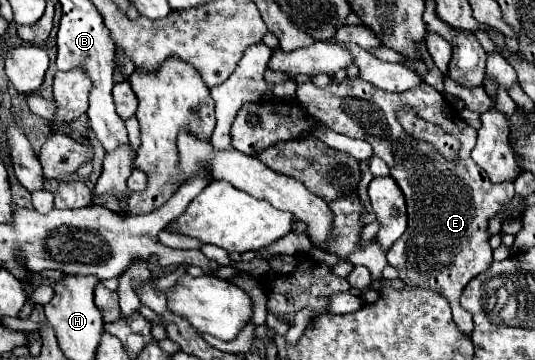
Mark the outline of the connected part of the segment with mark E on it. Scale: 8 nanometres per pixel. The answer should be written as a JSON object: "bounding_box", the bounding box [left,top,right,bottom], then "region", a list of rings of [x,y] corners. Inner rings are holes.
{"bounding_box":[296,77,514,335],"region":[[[344,77],[342,81],[332,79],[332,83],[324,89],[304,83],[298,85],[296,93],[310,117],[328,125],[336,133],[368,141],[374,155],[386,161],[390,175],[402,189],[408,205],[408,229],[386,253],[388,263],[398,269],[400,279],[406,285],[432,289],[444,295],[450,303],[456,327],[464,335],[470,335],[472,315],[460,307],[458,299],[466,283],[490,267],[492,249],[488,243],[488,221],[514,197],[514,185],[510,181],[494,185],[486,171],[470,159],[470,151],[476,143],[476,129],[472,129],[428,83],[420,83],[404,93],[390,93],[372,87],[360,77]],[[402,107],[410,107],[418,117],[454,135],[460,141],[458,159],[450,161],[426,141],[410,139],[396,117]]]}

